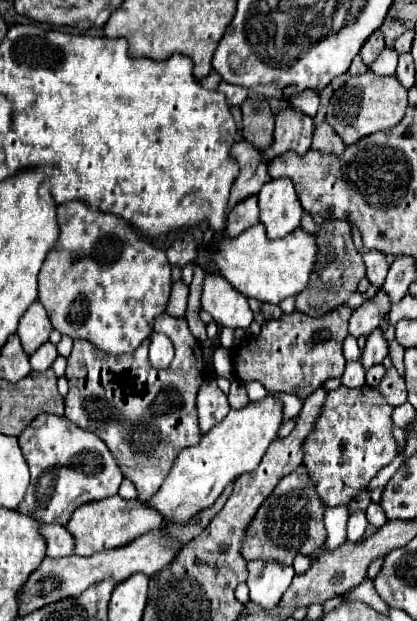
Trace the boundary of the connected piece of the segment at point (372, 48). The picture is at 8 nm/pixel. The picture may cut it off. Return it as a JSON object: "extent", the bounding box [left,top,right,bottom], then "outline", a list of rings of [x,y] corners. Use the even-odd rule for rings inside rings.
{"extent":[360,31,384,65],"outline":[[[374,31],[374,33],[368,37],[366,45],[362,47],[360,57],[362,57],[362,61],[364,61],[366,65],[372,65],[372,61],[382,53],[382,49],[384,49],[384,37],[382,37],[380,31]]]}

